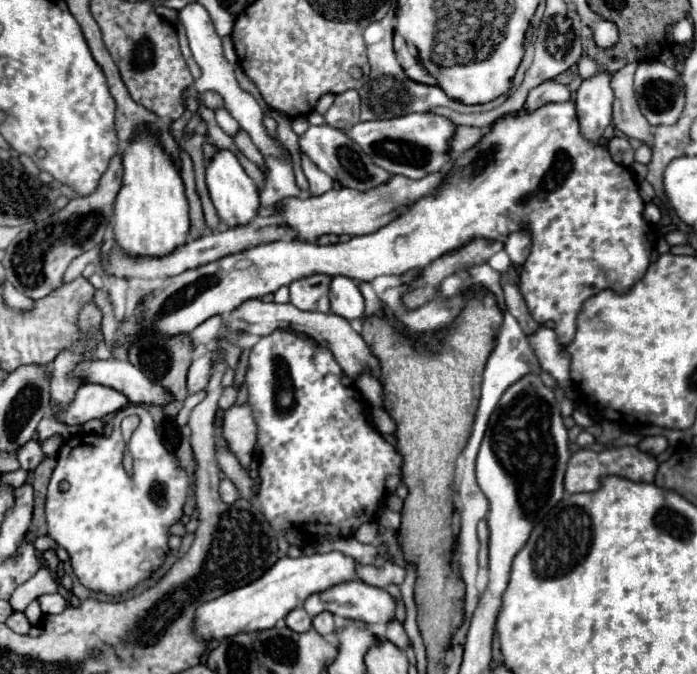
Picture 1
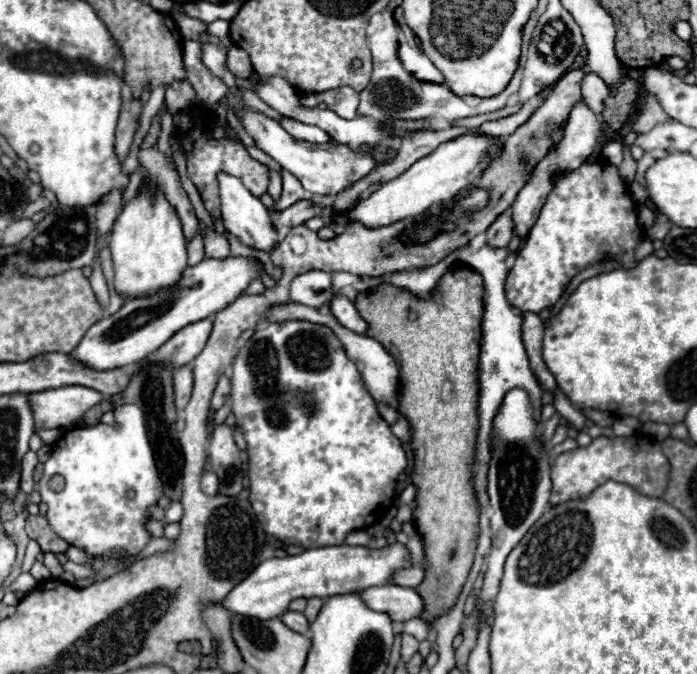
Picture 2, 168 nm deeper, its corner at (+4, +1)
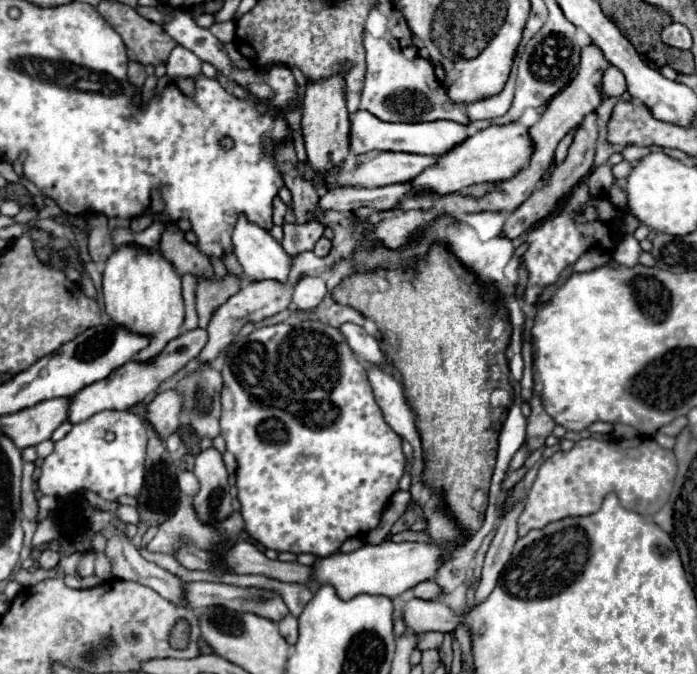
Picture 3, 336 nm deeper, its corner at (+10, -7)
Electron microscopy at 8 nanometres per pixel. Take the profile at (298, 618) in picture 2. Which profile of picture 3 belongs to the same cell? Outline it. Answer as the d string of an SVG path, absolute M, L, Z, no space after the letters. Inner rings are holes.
M288 614L284 620L278 622L278 628L280 628L280 634L286 638L286 642L294 646L298 640L298 620L292 614Z

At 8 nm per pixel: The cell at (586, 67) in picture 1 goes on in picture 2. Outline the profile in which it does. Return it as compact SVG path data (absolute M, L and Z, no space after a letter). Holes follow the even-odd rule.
M592 72L584 74L582 78L582 96L586 100L586 104L590 104L590 108L594 108L594 112L602 112L602 100L606 98L606 84L594 76Z

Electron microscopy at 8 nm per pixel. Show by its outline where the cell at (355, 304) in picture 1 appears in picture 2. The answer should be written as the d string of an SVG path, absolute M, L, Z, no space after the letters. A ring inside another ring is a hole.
M334 294L332 302L330 302L330 310L332 310L332 314L338 318L338 322L342 326L346 326L346 328L350 328L352 332L358 332L358 334L364 334L366 332L366 322L358 314L354 302L348 300L346 296Z

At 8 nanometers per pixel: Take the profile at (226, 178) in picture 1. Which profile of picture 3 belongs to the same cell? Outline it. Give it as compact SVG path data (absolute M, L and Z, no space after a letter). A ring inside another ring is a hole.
M240 216L232 234L232 244L236 258L244 268L244 274L252 282L288 280L292 258L264 228L250 224L244 216Z

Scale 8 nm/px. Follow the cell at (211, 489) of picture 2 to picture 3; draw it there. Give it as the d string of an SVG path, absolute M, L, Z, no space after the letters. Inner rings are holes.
M184 470L180 476L178 476L178 486L182 490L184 496L194 496L200 488L200 482L196 480L196 476L190 472L190 470Z

